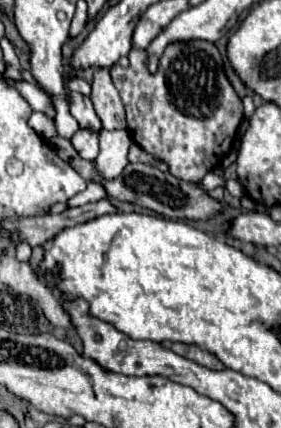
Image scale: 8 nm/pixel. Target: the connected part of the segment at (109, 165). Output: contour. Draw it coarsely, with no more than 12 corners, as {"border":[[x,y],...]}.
{"border":[[100,131],[94,167],[116,179],[128,165],[128,131]]}

